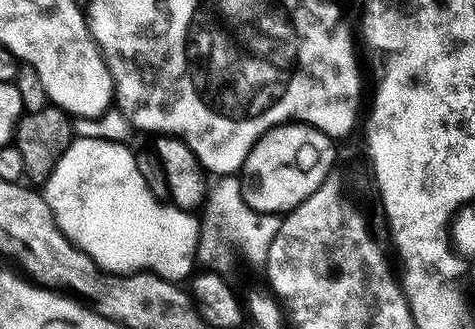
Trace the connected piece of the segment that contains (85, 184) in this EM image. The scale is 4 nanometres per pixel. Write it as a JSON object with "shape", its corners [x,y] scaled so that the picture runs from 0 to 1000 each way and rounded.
{"shape":[[[152,419],[137,492],[88,559],[88,599],[112,647],[124,705],[219,824],[240,824],[244,836],[316,830],[362,854],[392,851],[404,833],[402,809],[415,799],[413,657],[358,611],[343,620],[333,605],[337,596],[288,514],[286,462],[272,450],[267,435]]]}

